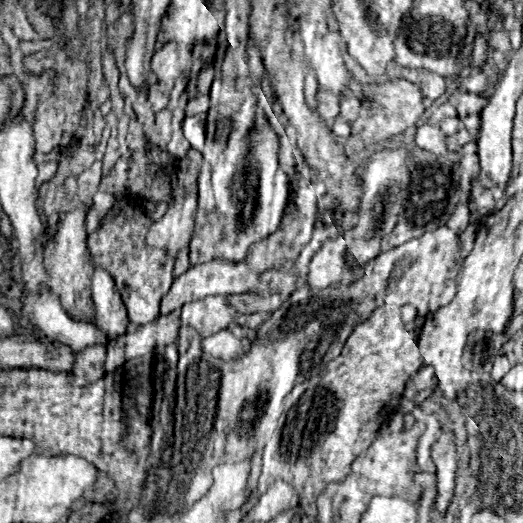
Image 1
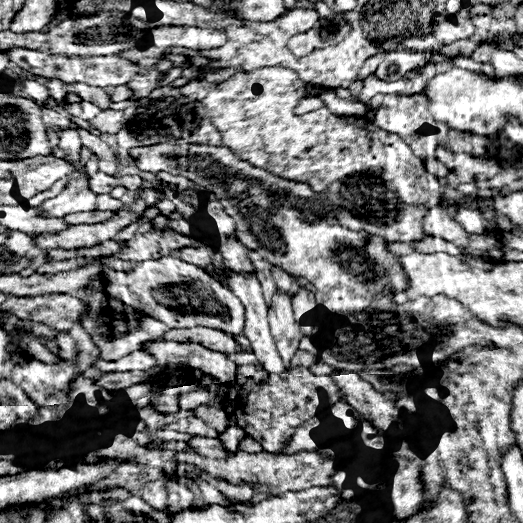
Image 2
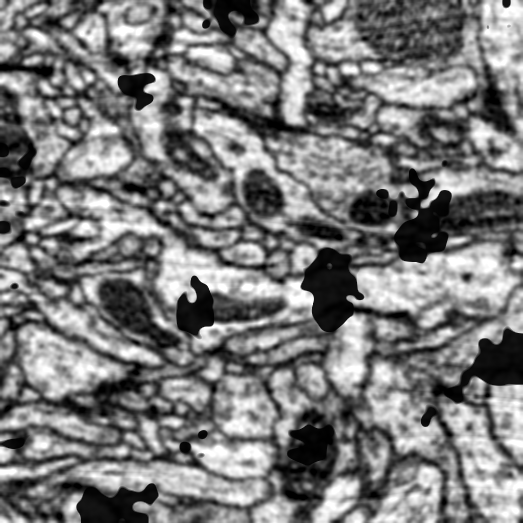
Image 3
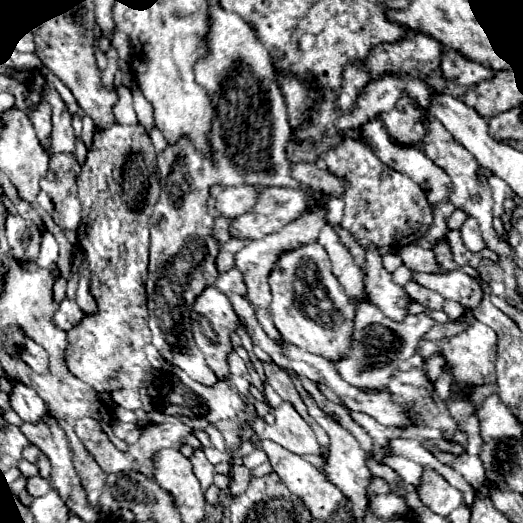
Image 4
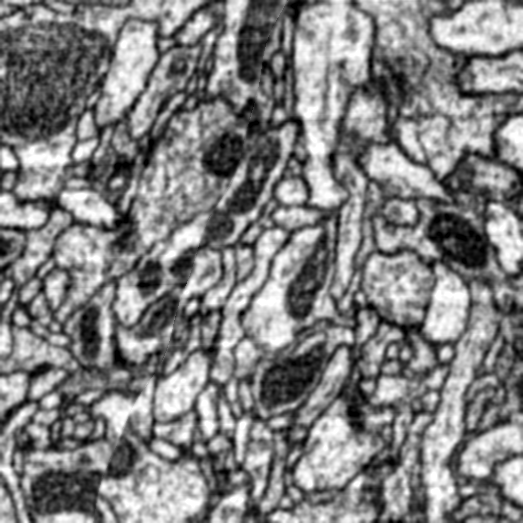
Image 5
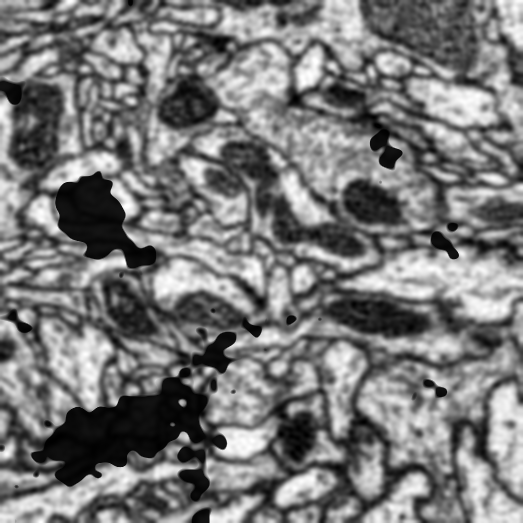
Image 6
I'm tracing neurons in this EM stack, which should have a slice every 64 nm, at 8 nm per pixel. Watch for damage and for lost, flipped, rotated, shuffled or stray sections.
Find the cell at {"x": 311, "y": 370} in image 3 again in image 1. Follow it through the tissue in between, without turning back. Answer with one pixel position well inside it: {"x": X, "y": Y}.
{"x": 119, "y": 248}

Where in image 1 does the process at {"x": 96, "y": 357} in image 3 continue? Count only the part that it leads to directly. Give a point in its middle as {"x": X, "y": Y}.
{"x": 164, "y": 68}

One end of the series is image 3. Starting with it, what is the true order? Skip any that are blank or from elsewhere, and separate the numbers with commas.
3, 5, 6, 4, 2, 1

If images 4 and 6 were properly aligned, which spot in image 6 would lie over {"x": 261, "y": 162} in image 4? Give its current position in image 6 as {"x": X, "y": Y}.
{"x": 331, "y": 315}

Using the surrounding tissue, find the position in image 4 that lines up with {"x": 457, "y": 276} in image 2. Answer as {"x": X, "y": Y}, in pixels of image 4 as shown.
{"x": 164, "y": 64}

